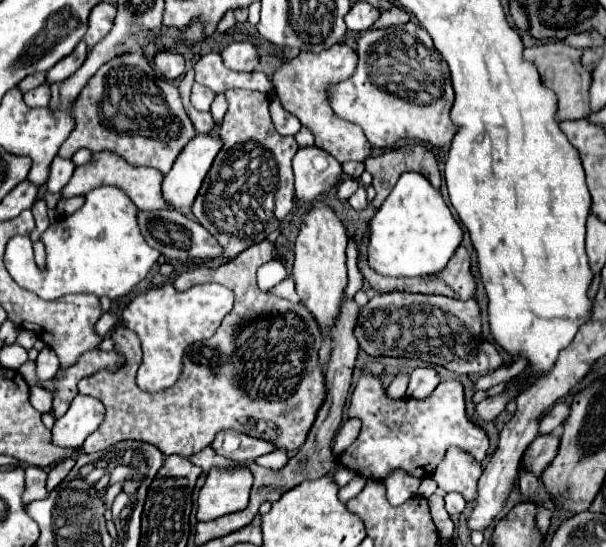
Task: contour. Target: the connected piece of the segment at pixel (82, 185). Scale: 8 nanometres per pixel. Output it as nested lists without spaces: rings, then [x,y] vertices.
[[[102,151],[102,153],[92,153],[92,159],[86,165],[76,167],[72,179],[62,189],[62,193],[64,197],[76,197],[76,195],[86,195],[88,191],[102,185],[114,185],[124,189],[138,209],[168,209],[168,203],[164,203],[162,197],[162,187],[160,187],[162,179],[164,175],[152,167],[132,167],[118,155],[112,155],[110,151]]]

